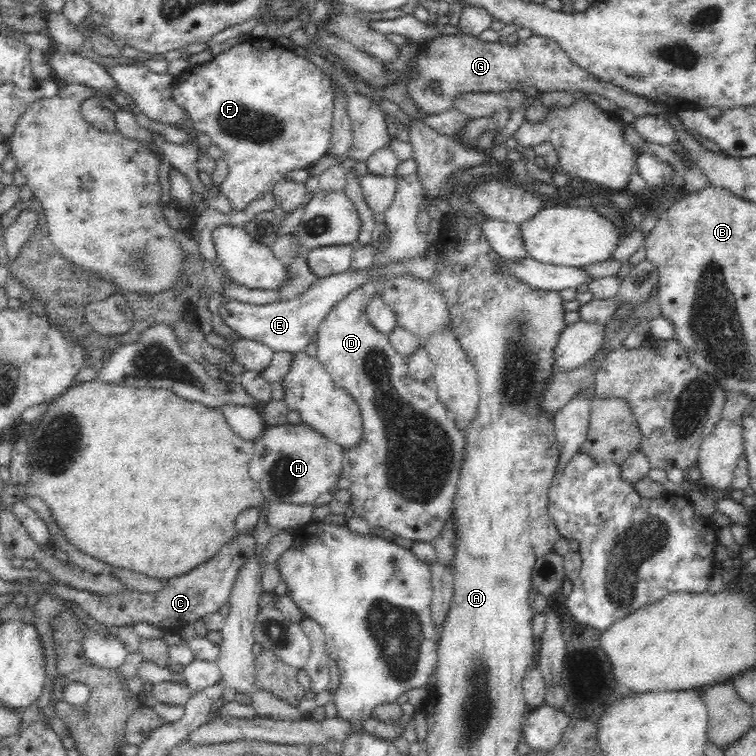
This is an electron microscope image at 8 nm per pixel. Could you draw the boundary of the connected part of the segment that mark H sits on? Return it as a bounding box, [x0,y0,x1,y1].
[249,424,343,504]

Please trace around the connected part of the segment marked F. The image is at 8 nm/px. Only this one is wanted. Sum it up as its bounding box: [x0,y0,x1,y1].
[173,38,334,211]

